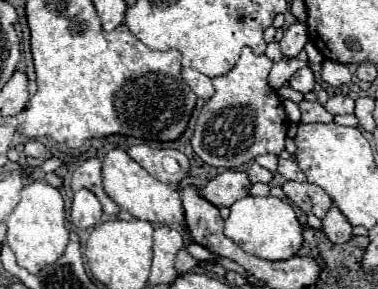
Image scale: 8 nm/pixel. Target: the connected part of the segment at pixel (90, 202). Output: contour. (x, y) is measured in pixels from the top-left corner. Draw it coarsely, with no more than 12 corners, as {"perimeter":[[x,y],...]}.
{"perimeter":[[89,189],[73,195],[71,221],[77,229],[95,227],[103,215]]}

